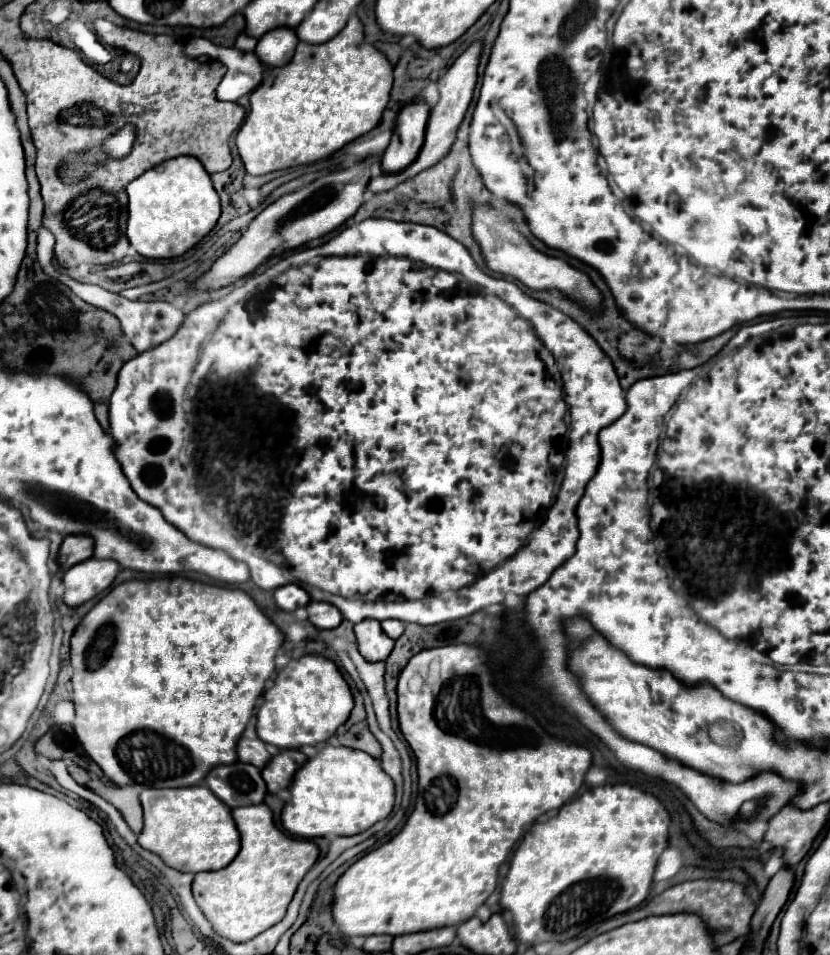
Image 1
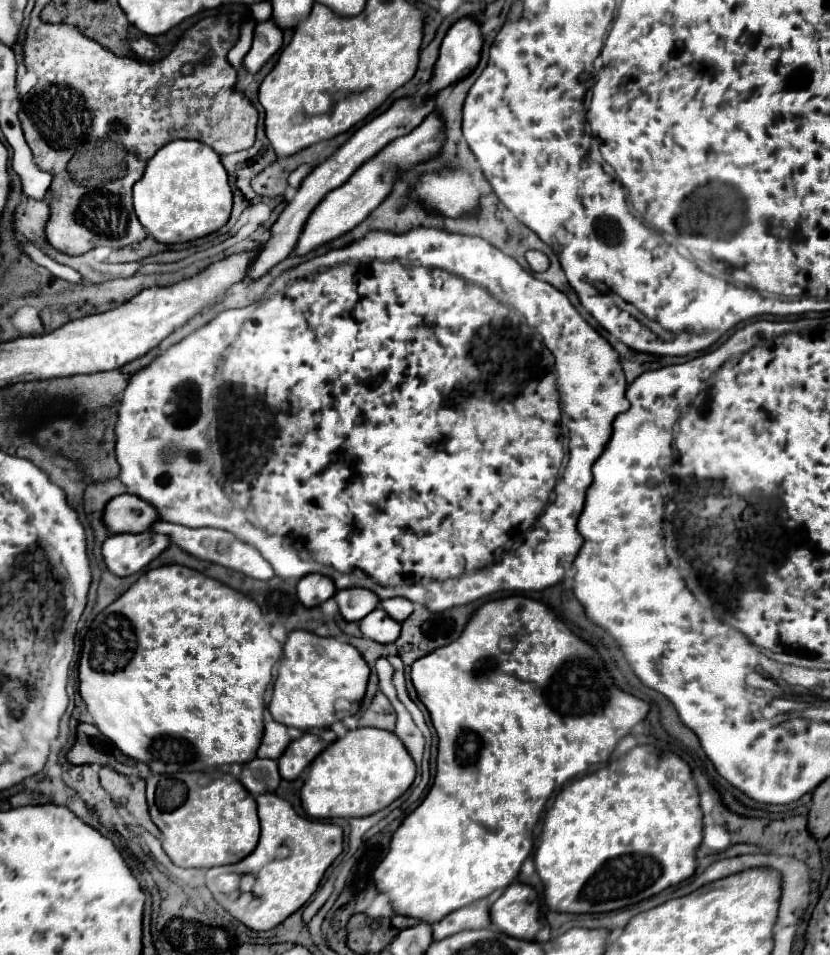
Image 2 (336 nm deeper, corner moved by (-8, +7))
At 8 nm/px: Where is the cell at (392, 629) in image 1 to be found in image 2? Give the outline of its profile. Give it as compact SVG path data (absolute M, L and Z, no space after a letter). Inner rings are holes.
M395 597L395 599L385 599L381 603L381 607L395 619L395 621L405 621L405 617L409 617L409 613L413 613L413 603L403 599L403 597Z

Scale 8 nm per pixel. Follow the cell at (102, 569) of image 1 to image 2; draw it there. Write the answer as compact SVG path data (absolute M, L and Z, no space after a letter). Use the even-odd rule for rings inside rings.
M145 531L139 535L111 535L105 539L101 553L103 553L103 561L107 565L107 569L117 575L117 577L127 577L133 575L137 571L141 571L151 559L155 559L159 555L159 551L163 551L169 541L163 535L163 547L159 543L151 543L149 547L139 547L139 543L143 539L151 539L155 533L153 531Z

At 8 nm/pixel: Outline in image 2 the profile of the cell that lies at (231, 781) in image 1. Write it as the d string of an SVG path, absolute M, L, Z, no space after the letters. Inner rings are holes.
M253 759L243 765L239 781L245 785L245 789L253 795L261 793L273 793L279 787L279 771L277 761L273 759Z

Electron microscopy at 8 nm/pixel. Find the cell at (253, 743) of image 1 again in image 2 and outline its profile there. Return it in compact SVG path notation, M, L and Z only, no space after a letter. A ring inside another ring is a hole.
M265 703L266 710L264 713L264 733L261 744L257 750L257 757L267 757L267 759L279 759L281 753L287 749L287 745L291 743L289 735L287 735L287 727L277 723L271 717Z

